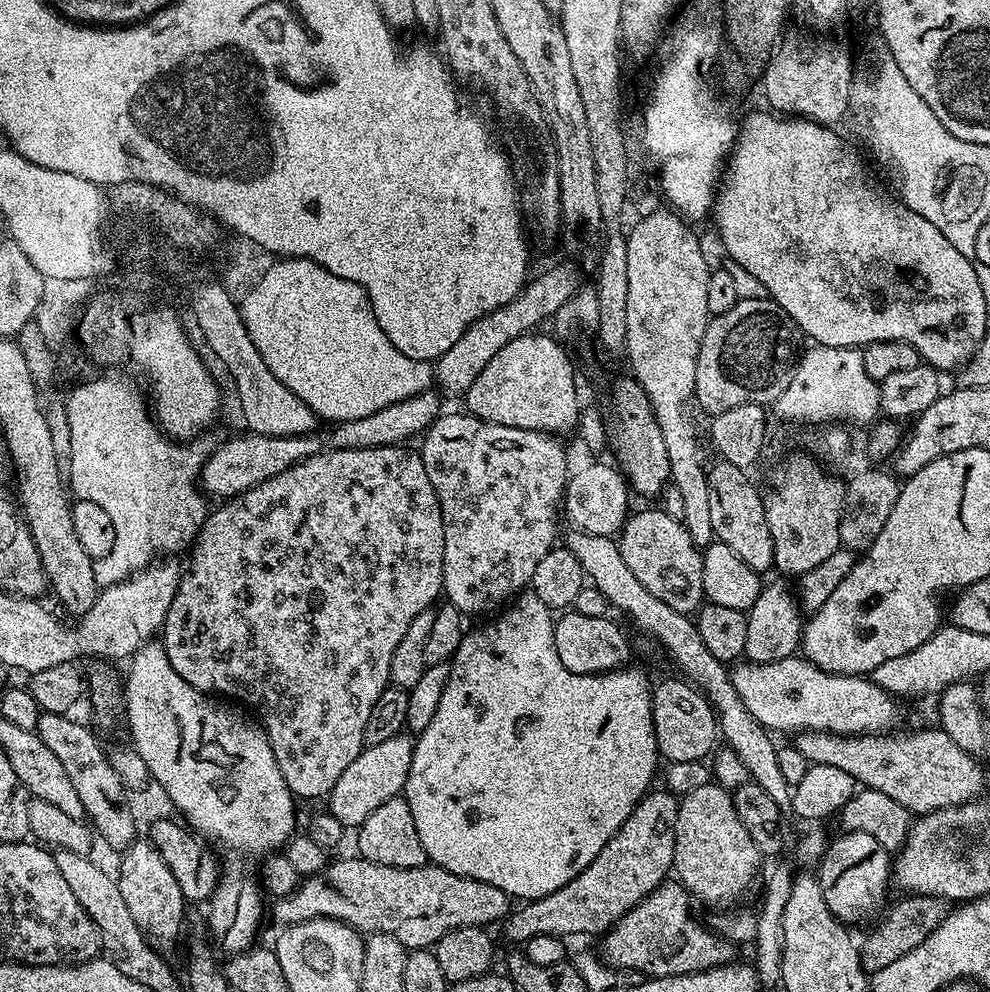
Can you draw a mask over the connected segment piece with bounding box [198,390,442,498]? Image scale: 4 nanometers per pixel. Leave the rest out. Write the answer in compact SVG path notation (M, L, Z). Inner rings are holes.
M429 390L414 398L406 398L400 404L386 406L366 418L341 420L335 425L333 432L325 436L309 434L307 436L258 436L243 434L225 442L221 448L207 455L200 468L198 484L209 497L231 498L266 482L266 478L274 478L274 474L282 474L282 470L290 470L298 462L308 456L316 456L325 449L358 450L359 448L390 448L403 445L411 436L419 437L428 431L437 416L441 415L439 391Z

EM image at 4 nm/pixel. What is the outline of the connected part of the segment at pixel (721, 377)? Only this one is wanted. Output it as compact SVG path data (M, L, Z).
M771 298L763 300L737 300L734 306L717 311L709 319L706 334L702 334L702 346L698 350L696 367L696 391L694 400L708 411L708 414L734 410L734 406L747 404L775 405L777 398L789 386L794 365L798 360L796 352L798 329L792 320Z

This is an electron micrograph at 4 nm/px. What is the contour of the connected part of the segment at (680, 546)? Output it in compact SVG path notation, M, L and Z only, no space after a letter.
M659 507L633 511L618 533L618 543L622 559L630 566L634 578L638 578L654 598L666 602L670 610L692 614L705 603L702 552L694 538L690 538L683 520L670 518L670 514Z

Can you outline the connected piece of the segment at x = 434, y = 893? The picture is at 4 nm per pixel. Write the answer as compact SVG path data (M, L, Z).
M353 858L353 860L334 859L321 872L303 877L300 885L289 896L281 896L275 901L272 916L280 926L301 924L319 916L331 920L341 920L351 924L361 934L381 932L390 934L402 942L406 950L414 948L432 948L450 930L459 928L484 928L495 922L503 921L510 908L510 898L498 886L490 886L486 882L478 882L474 878L466 878L454 874L450 870L440 868L434 863L426 862L417 868L399 868L398 866L378 866L369 860Z

